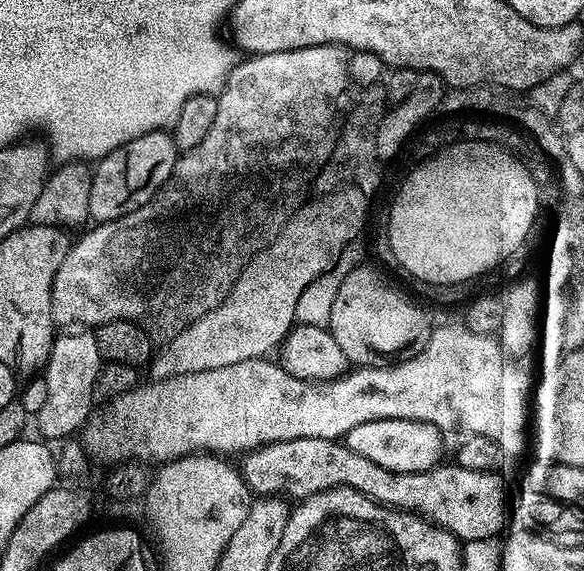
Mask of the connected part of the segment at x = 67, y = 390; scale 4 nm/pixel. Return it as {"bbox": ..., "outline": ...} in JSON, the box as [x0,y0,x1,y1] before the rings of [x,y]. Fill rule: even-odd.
{"bbox":[36,329,104,440],"outline":[[[66,329],[50,345],[50,355],[46,358],[44,386],[47,397],[43,408],[36,415],[38,431],[43,440],[64,438],[78,433],[82,422],[90,415],[96,400],[98,372],[104,366],[100,349],[96,345],[94,331],[90,329]]]}

